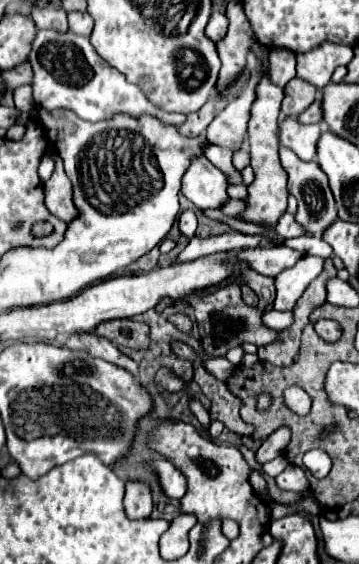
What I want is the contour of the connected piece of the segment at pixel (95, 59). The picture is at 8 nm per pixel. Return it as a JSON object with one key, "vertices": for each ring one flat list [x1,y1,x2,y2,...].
{"vertices":[[54,29,38,31,32,41,32,51,28,55,28,61,32,65,34,77,32,77,32,91,36,105,52,111,52,109,72,109,78,117,86,121,100,121,108,119,114,113,128,113,128,115,140,115,150,113,158,117,164,123,182,125,186,121,180,113,166,113,156,109,144,93,126,81,126,77,108,65,92,47,88,37,80,37,72,31,60,33]]}

